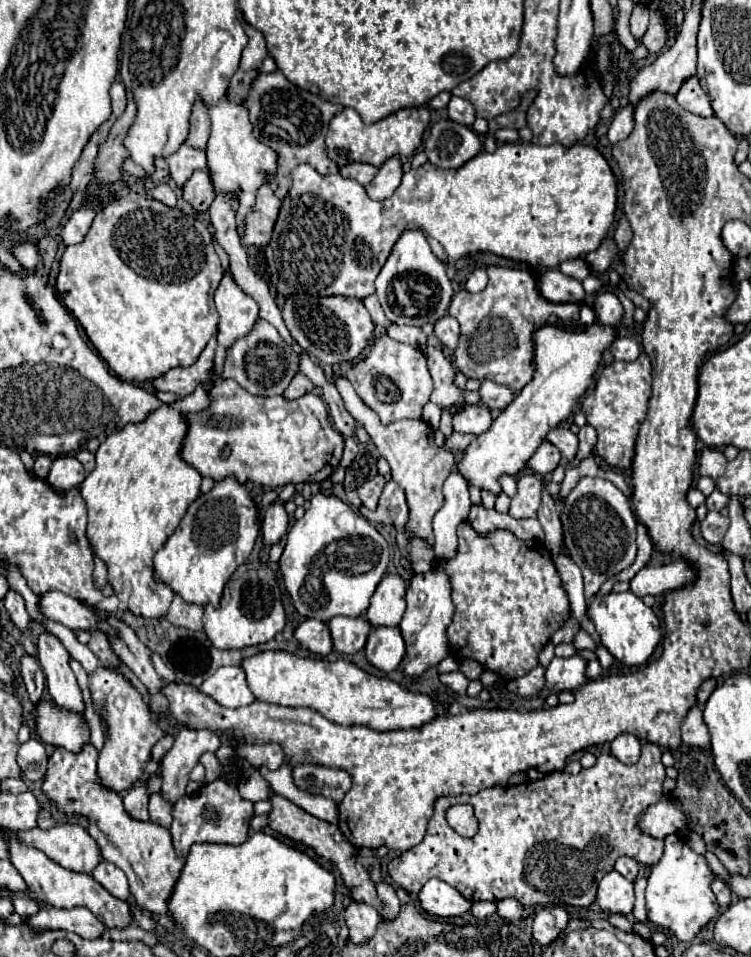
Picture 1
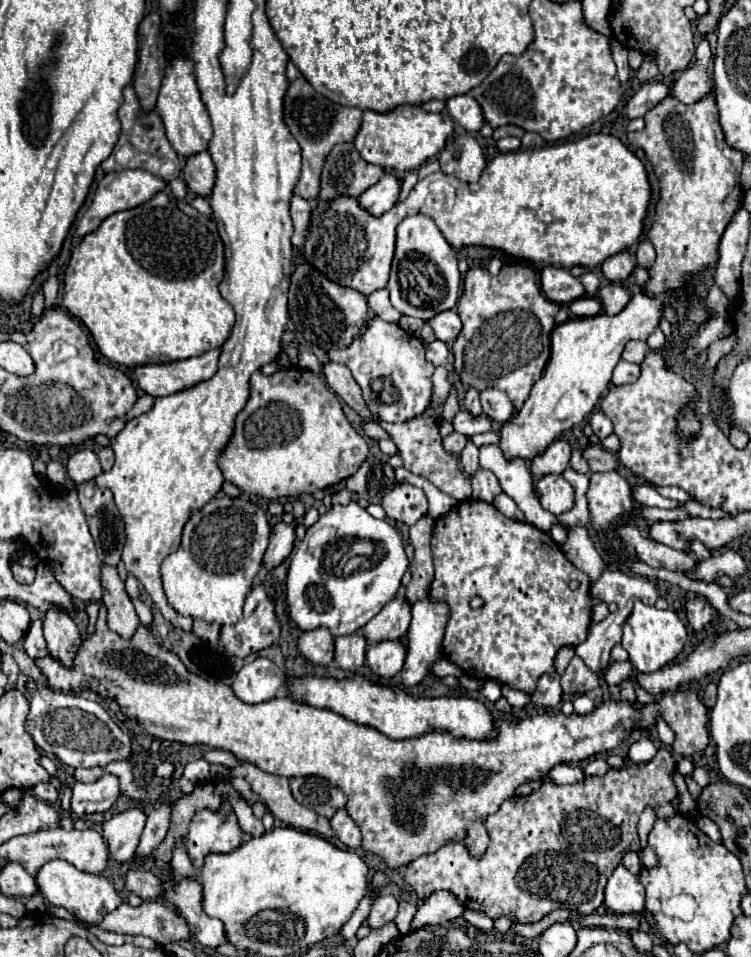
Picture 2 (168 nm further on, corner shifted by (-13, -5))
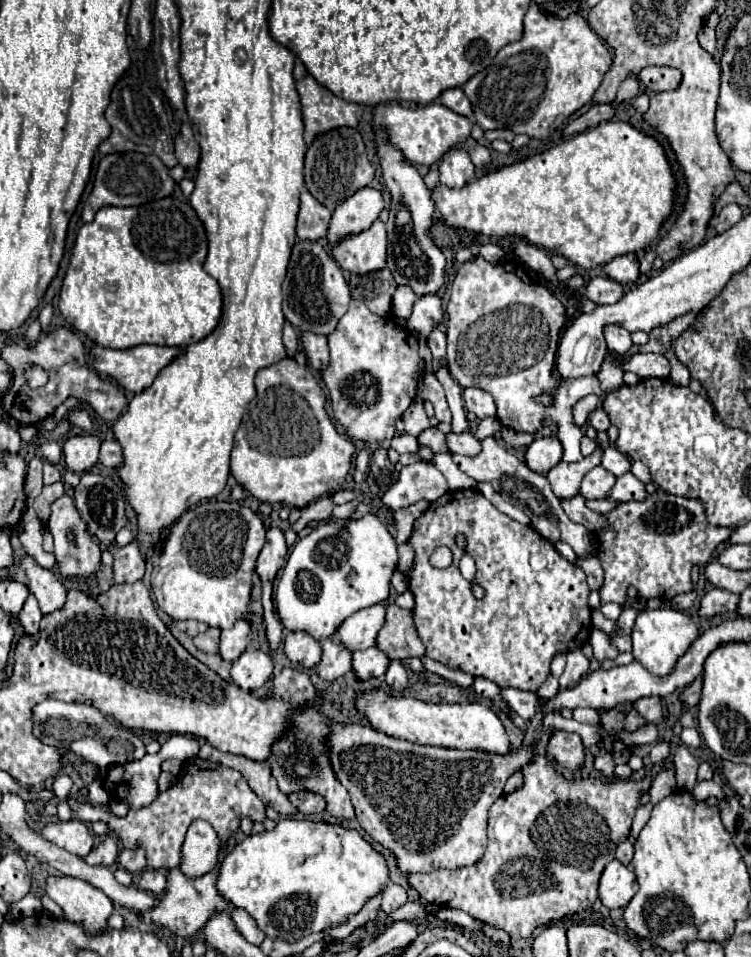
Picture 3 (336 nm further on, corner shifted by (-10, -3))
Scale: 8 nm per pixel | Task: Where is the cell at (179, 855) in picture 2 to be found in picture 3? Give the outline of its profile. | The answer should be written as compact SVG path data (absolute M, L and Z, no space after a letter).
M173 868L167 876L167 887L165 894L161 896L159 906L149 910L149 912L145 912L145 914L139 914L139 916L145 922L167 926L171 932L175 932L177 936L187 940L187 938L195 936L197 930L201 926L205 926L205 922L209 918L213 918L213 914L223 912L223 910L229 908L229 900L221 898L221 894L217 894L215 882L217 882L217 872L215 870L211 870L209 874L199 876L199 878L187 878L185 874L181 874L179 868Z

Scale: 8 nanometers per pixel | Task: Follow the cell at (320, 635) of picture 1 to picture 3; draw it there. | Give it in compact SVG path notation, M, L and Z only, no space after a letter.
M289 632L283 640L283 652L293 664L313 668L321 660L321 644L305 632Z

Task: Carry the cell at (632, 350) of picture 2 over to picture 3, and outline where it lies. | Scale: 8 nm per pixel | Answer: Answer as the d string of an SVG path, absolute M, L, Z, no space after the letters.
M605 326L605 342L607 348L617 354L625 354L633 346L631 334L623 326Z

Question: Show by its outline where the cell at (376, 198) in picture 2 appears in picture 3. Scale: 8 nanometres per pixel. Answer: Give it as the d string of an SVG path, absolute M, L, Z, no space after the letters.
M361 188L333 212L327 240L329 244L349 238L349 234L359 234L367 230L383 210L383 194L377 188Z

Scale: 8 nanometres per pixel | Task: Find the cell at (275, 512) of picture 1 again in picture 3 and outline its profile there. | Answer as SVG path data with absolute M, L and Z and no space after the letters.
M271 528L267 532L265 546L257 558L257 574L259 574L261 582L273 580L277 576L277 572L285 566L285 560L287 560L287 544L285 544L283 530Z

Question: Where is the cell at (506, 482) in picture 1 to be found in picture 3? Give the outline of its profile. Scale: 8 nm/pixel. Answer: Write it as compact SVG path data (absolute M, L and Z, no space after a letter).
M465 432L465 434L445 434L445 442L449 452L453 454L465 454L465 456L475 456L481 450L481 442L473 438L473 434Z

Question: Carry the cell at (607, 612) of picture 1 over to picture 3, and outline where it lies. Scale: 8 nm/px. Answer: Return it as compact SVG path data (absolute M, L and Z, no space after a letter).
M673 608L643 610L637 616L635 628L631 632L631 638L633 638L633 656L649 672L653 672L657 676L667 676L667 674L673 672L675 662L697 640L697 636L699 636L699 628L697 628L697 624L685 612L679 612L679 610L673 610Z

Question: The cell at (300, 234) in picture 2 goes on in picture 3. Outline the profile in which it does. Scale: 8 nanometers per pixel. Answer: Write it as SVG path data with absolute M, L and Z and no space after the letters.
M307 190L301 192L301 210L297 220L297 238L301 240L319 240L325 238L331 212L319 204Z

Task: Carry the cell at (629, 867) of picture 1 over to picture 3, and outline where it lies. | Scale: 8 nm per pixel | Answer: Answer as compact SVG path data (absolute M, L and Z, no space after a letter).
M625 840L625 842L621 842L621 844L617 846L615 858L617 858L621 864L625 864L625 866L631 862L631 858L633 858L633 844L631 844L631 840Z

